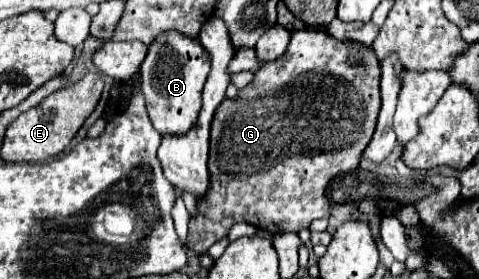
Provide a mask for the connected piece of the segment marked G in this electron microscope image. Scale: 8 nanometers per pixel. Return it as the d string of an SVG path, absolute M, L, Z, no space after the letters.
M311 28L295 30L291 34L291 42L287 46L287 52L279 60L265 64L261 70L257 70L253 84L249 84L245 88L243 96L239 94L235 100L223 100L219 104L219 108L215 110L213 122L211 122L211 162L209 162L211 188L209 188L209 194L205 196L205 200L199 202L199 216L189 222L189 234L187 234L185 246L197 254L205 254L211 244L215 244L217 240L227 236L229 228L235 222L247 222L247 224L253 224L257 228L265 228L273 234L283 234L283 232L299 232L301 228L309 228L309 224L313 220L327 218L329 206L331 206L331 200L325 196L327 184L337 174L357 170L361 154L375 132L375 122L377 122L377 114L381 108L379 78L381 78L381 66L379 66L373 50L369 46L361 46L361 42L337 42L335 38L329 38L329 34L325 34L323 30L311 30Z

